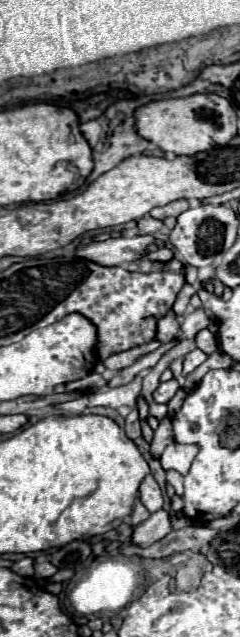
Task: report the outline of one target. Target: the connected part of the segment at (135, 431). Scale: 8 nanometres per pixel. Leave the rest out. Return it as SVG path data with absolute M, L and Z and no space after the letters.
M136 408L126 416L126 426L124 426L124 430L126 430L126 436L132 438L132 440L136 440L138 436L142 436L140 418L138 418L138 410L136 410Z

